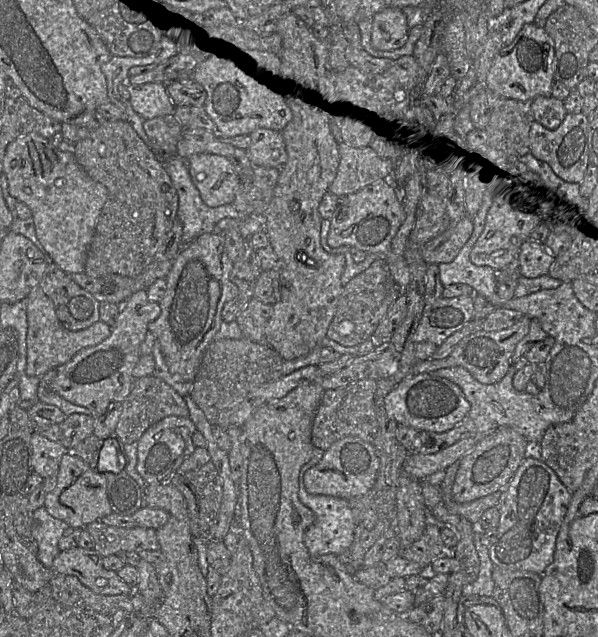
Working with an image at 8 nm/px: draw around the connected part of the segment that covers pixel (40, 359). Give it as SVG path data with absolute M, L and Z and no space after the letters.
M40 286L34 287L26 298L28 330L25 372L28 376L42 377L48 371L67 363L79 351L98 345L111 334L111 327L103 321L98 321L79 331L65 329L57 318L53 301L42 291Z

